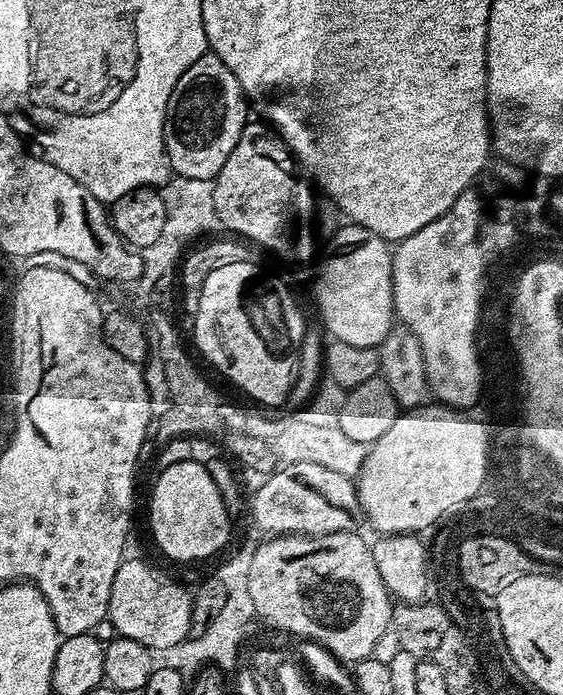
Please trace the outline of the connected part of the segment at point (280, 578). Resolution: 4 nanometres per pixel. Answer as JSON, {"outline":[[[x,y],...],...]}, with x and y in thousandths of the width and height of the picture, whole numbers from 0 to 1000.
{"outline":[[[606,763],[593,768],[572,768],[570,771],[483,771],[471,777],[476,777],[471,783],[467,780],[456,781],[455,796],[444,816],[440,849],[453,885],[460,889],[464,886],[472,896],[485,898],[487,902],[499,904],[504,909],[520,909],[526,918],[561,922],[561,925],[577,929],[606,953],[655,948],[666,940],[661,937],[666,935],[668,925],[680,918],[682,908],[691,908],[700,873],[689,846],[679,837],[679,826],[671,826],[671,814],[664,814],[664,797],[655,778],[652,776],[647,778],[643,773],[631,771],[629,767],[616,765],[616,763]]]}

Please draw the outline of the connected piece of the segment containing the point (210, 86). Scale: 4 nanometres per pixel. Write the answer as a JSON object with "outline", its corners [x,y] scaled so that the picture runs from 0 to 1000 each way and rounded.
{"outline":[[[364,73],[362,79],[352,83],[352,89],[345,89],[337,101],[330,101],[323,112],[316,112],[295,153],[291,220],[298,224],[300,243],[313,253],[382,260],[387,245],[394,245],[394,239],[401,239],[401,227],[409,227],[409,216],[423,210],[430,187],[444,177],[440,155],[444,157],[442,140],[423,112],[416,112],[409,95],[401,95],[401,89],[394,89],[394,83],[387,83],[382,75]]]}

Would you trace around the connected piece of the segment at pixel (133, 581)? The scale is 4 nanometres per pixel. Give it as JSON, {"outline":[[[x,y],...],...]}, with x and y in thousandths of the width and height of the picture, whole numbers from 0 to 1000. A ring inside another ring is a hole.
{"outline":[[[224,803],[210,814],[210,826],[202,826],[202,843],[195,843],[195,866],[192,868],[192,891],[202,895],[208,911],[224,918],[238,918],[238,924],[252,924],[272,935],[306,932],[336,919],[339,906],[341,862],[336,847],[297,835],[277,817],[268,817],[256,806]]]}

